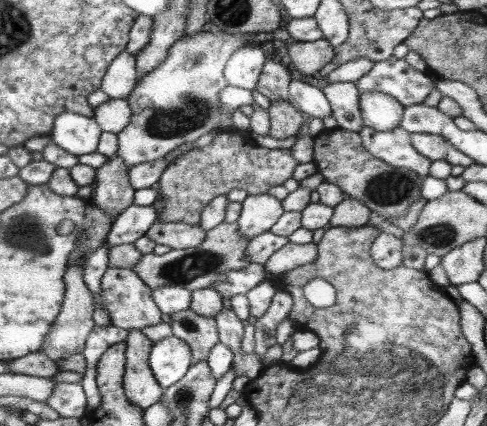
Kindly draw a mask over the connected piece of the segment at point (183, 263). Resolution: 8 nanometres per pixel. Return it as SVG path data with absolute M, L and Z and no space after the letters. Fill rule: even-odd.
M237 222L220 223L206 232L205 240L200 245L186 249L171 249L168 253L158 255L153 251L142 254L140 261L133 270L140 279L151 289L163 285L182 286L190 291L210 287L216 277L230 270L241 270L250 261L245 255L246 246L250 243L249 237L243 237L238 231Z

